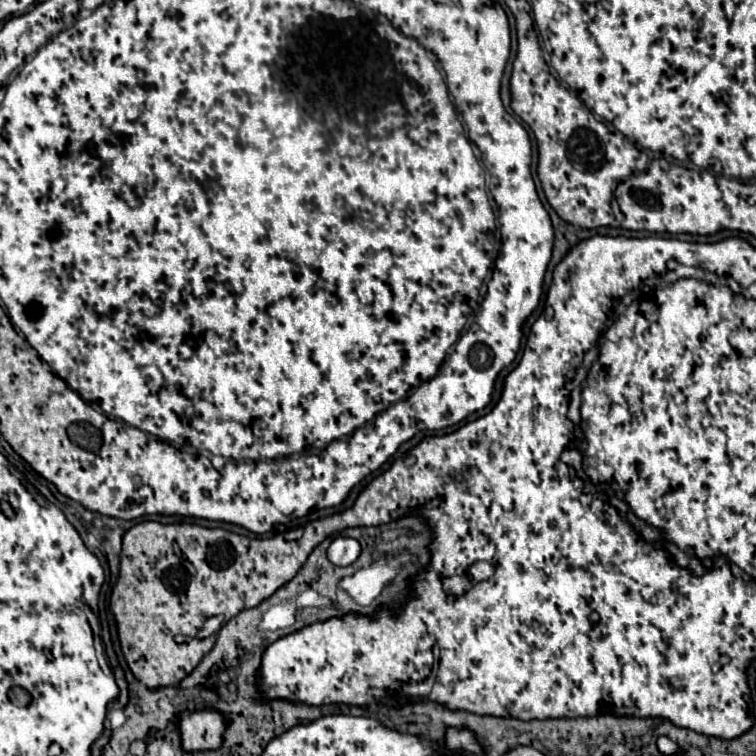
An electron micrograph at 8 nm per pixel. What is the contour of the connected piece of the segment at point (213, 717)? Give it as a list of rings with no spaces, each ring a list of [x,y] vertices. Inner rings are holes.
[[[184,711],[177,715],[183,749],[207,751],[221,747],[221,733],[225,731],[225,719],[215,711]]]

